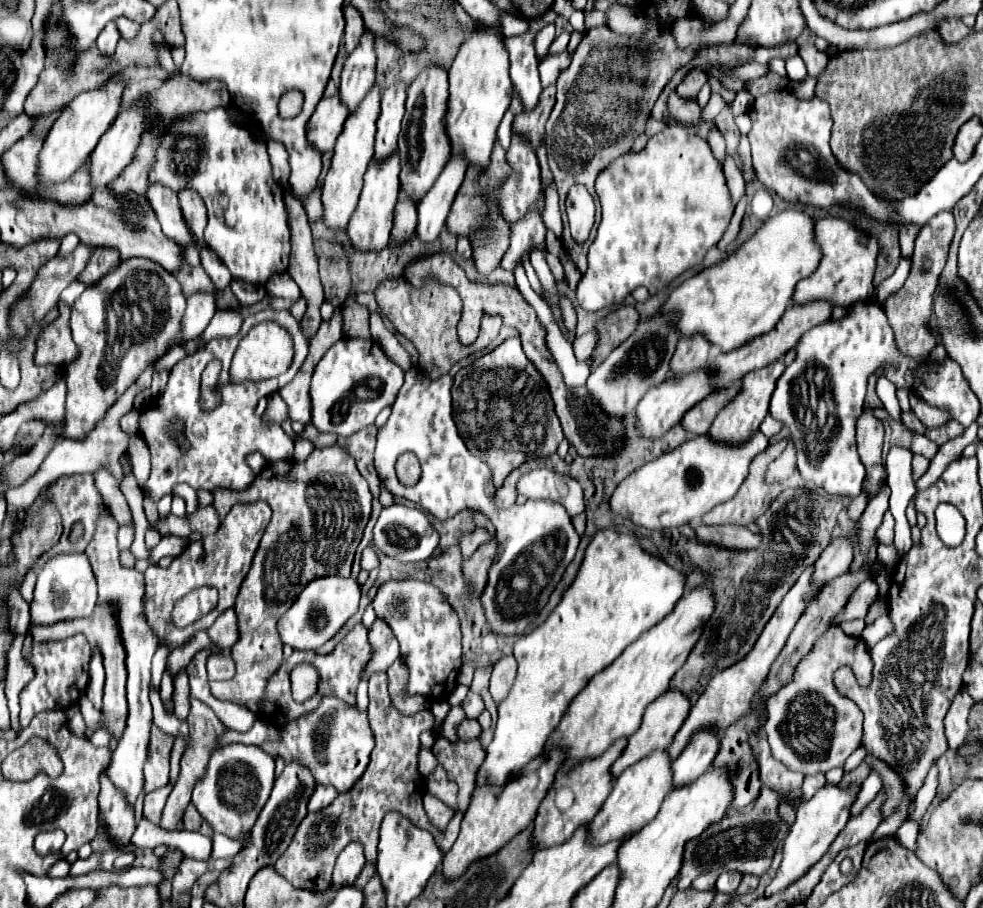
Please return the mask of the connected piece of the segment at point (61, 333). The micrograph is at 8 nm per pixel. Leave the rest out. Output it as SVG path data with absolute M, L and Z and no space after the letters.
M59 301L58 309L61 316L53 324L49 324L37 340L37 352L35 352L37 364L67 366L71 358L77 356L77 346L73 342L69 326L71 308Z

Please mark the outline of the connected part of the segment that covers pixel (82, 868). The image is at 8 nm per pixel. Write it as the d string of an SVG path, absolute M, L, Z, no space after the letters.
M93 852L87 860L77 860L77 862L73 862L73 866L71 866L71 874L89 874L89 872L93 872L93 870L97 870L97 866L99 866L99 852Z

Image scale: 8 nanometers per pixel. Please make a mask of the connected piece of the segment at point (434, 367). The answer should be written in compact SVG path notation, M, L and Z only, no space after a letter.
M387 278L379 284L375 290L375 298L379 304L379 310L391 320L397 332L407 336L417 352L419 352L419 368L429 378L439 378L451 370L455 362L459 362L463 356L471 356L475 352L487 347L497 336L501 328L501 316L485 315L480 322L480 330L477 340L469 346L463 346L457 336L457 322L461 318L461 298L459 294L443 284L437 284L435 280L427 280L425 288L417 290L407 280L399 278Z

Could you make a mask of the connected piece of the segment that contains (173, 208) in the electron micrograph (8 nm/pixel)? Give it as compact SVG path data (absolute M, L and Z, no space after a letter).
M151 184L147 190L147 198L157 212L157 220L165 232L165 236L173 238L179 244L193 244L199 250L203 250L203 244L193 240L193 234L189 232L189 226L185 224L185 218L181 216L181 206L177 192L171 188L165 188L165 184Z

